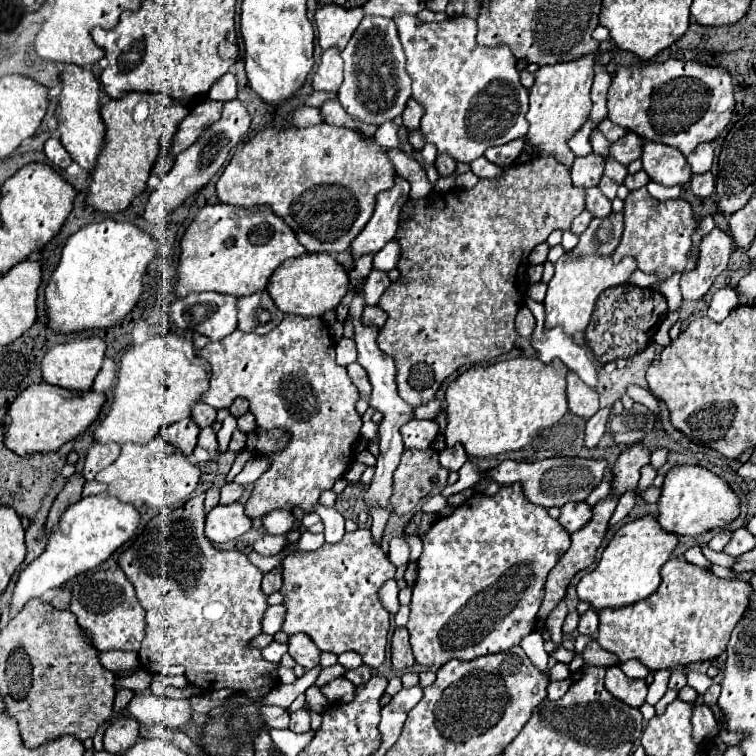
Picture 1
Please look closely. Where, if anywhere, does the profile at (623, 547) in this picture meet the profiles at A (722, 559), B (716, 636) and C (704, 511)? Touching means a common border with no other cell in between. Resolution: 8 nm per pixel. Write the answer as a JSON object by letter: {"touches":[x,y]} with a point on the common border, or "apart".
{"A":"apart","B":{"touches":[645,597]},"C":{"touches":[664,529]}}

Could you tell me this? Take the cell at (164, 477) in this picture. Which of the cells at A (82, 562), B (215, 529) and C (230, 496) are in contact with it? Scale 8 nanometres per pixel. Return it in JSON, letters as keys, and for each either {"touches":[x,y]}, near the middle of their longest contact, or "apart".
{"A":{"touches":[116,497]},"B":"apart","C":"apart"}

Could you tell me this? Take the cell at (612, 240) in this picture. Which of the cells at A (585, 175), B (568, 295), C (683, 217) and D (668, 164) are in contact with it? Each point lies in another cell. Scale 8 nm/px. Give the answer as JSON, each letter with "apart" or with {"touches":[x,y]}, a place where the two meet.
{"A":"apart","B":{"touches":[587,255]},"C":{"touches":[621,235]},"D":"apart"}

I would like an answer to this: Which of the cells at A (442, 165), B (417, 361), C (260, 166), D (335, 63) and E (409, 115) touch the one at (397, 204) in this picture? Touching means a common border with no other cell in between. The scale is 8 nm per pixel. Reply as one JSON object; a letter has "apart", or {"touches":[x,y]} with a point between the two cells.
{"A":"apart","B":{"touches":[400,218]},"C":{"touches":[373,209]},"D":"apart","E":"apart"}

